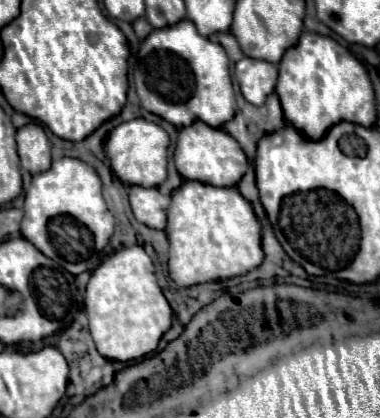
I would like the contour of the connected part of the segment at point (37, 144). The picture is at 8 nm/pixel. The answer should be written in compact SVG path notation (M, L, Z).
M27 123L17 129L17 153L21 167L29 173L41 173L51 167L51 143L37 123Z

